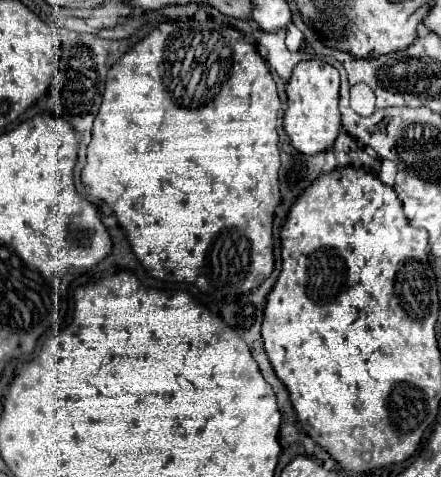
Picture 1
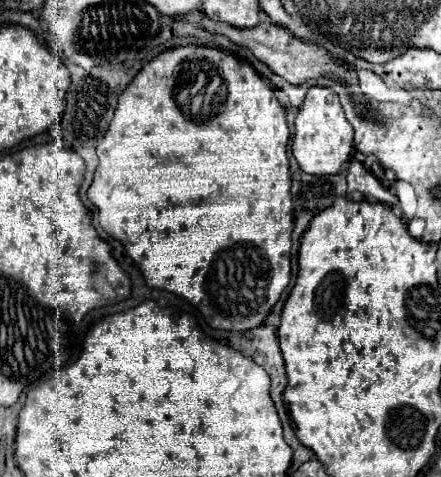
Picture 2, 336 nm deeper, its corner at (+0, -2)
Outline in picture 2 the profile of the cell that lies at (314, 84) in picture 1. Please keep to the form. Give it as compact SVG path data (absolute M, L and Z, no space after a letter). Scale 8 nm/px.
M313 86L307 92L303 106L295 118L295 140L293 156L299 162L301 170L315 176L337 174L343 164L351 158L353 150L353 126L347 122L337 94L331 88Z

